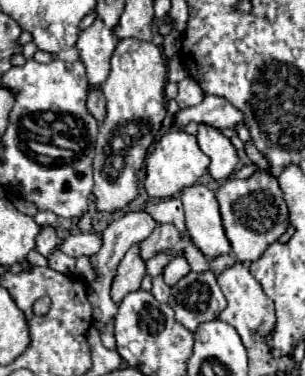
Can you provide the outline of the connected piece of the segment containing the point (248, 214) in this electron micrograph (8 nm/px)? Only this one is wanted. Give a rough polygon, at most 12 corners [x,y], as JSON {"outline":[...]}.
{"outline":[[256,171],[218,187],[238,261],[256,261],[288,227],[276,177]]}

